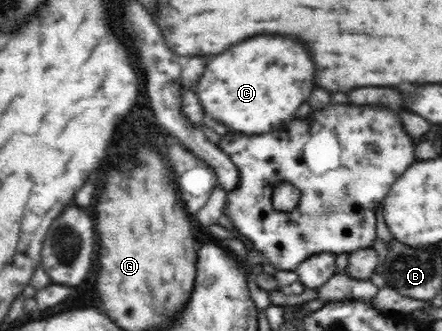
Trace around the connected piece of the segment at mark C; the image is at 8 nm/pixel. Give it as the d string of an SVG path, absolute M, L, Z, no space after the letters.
M257 35L213 57L207 63L207 69L197 85L197 95L203 106L203 113L211 117L209 119L211 124L217 121L227 126L228 130L261 134L273 131L273 128L278 128L281 123L289 122L296 117L295 111L299 109L299 105L305 103L315 89L313 79L315 79L315 63L307 55L305 47L301 51L301 43L297 43L295 39L291 43L291 37L283 35Z

